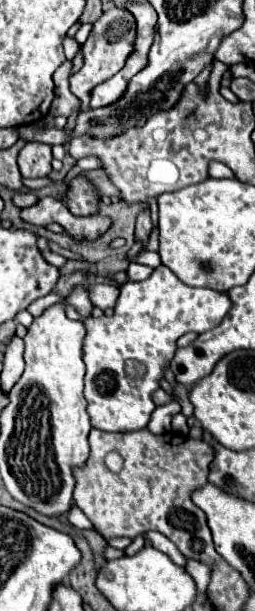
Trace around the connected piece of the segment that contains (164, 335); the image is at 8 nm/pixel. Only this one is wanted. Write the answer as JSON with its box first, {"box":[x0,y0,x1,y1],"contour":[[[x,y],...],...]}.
{"box":[66,265,232,431],"contour":[[[160,265],[154,273],[140,283],[126,283],[120,289],[120,299],[116,301],[112,317],[80,317],[80,313],[66,305],[66,313],[70,319],[80,319],[86,327],[82,359],[86,363],[86,377],[84,377],[84,397],[88,401],[88,415],[90,425],[100,431],[136,431],[144,429],[150,421],[154,411],[154,403],[150,399],[152,391],[160,387],[160,379],[164,375],[164,367],[170,363],[176,351],[176,341],[188,333],[204,333],[216,327],[226,313],[230,311],[232,303],[226,293],[218,293],[208,288],[195,288],[182,283],[168,267]]]}

